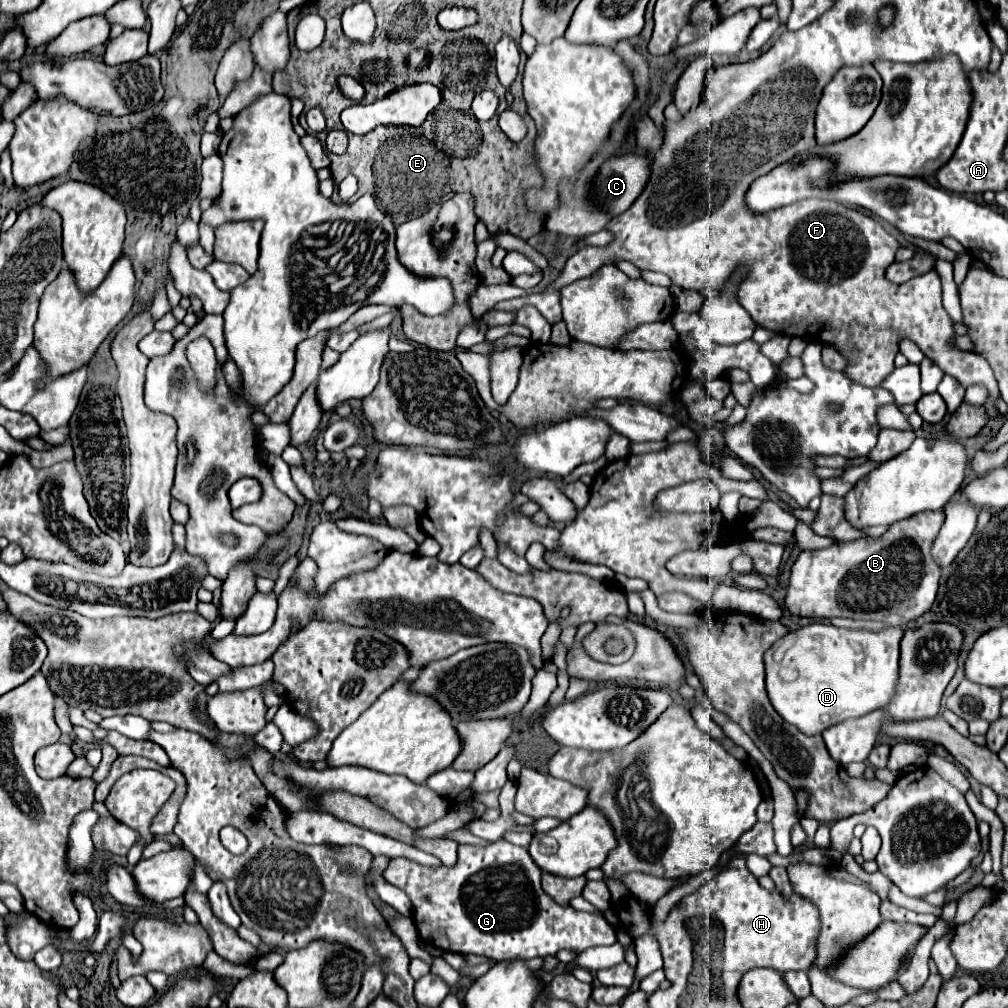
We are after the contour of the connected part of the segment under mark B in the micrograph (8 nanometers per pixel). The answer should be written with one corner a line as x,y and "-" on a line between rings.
926,511
926,513
914,515
912,519
904,519
900,523
890,525
890,529
876,539
868,537
868,539
832,545
828,549
802,551
796,563
792,565
792,575
790,575
788,595
786,595
786,609
792,615
812,617
812,619
848,617
848,619
882,621
894,627
906,627
906,623
924,615
936,599
940,567
936,567
930,555
930,547
942,523
944,523
942,511

